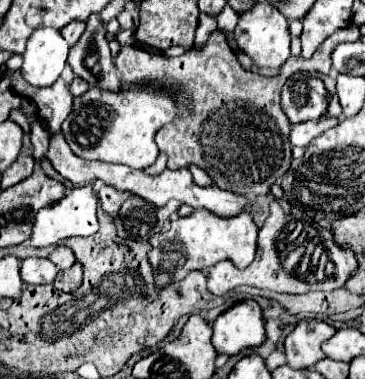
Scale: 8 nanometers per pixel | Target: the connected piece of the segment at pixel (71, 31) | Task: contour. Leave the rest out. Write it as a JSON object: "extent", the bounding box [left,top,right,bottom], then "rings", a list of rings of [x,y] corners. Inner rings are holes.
{"extent":[61,21,85,45],"rings":[[[71,21],[69,25],[65,25],[65,27],[61,29],[61,33],[65,33],[67,41],[73,45],[73,43],[75,43],[75,41],[81,37],[83,27],[85,27],[85,23],[83,23],[83,21]]]}

